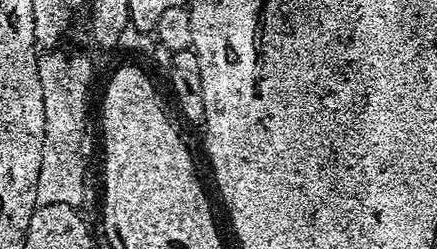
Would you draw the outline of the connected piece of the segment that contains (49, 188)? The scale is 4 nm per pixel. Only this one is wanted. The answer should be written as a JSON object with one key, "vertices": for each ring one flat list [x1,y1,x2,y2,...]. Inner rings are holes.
{"vertices":[[44,52,37,57,38,80,42,80,42,104,46,112,46,136,42,140,42,168,38,168,36,201,46,204,70,204,77,208,84,202,84,141,88,138,88,93,92,90,92,62,84,54]]}

